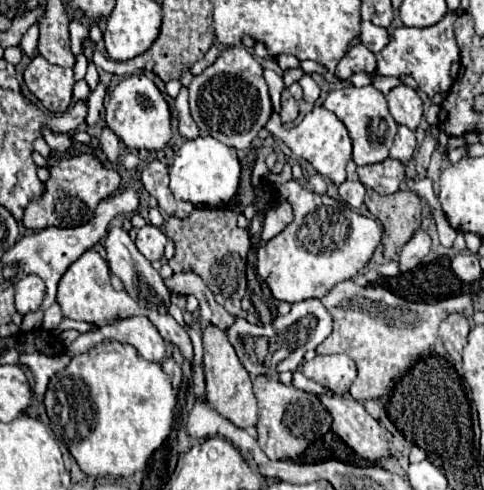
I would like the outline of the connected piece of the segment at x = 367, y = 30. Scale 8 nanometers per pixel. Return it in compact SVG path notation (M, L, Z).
M361 21L359 39L361 39L361 43L363 43L369 51L377 53L377 51L381 51L381 49L385 47L385 43L389 41L389 33L387 33L387 29L377 27L377 25L369 23L369 21Z

